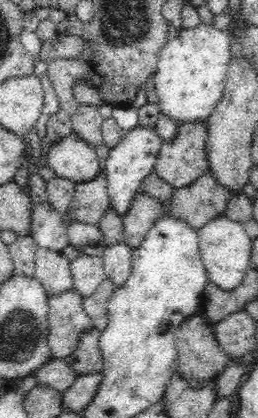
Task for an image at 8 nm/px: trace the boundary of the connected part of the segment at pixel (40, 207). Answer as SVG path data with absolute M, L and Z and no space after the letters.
M37 203L33 208L30 235L38 246L61 251L69 243L66 221L48 203Z

